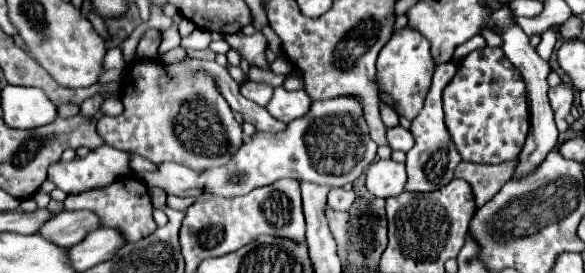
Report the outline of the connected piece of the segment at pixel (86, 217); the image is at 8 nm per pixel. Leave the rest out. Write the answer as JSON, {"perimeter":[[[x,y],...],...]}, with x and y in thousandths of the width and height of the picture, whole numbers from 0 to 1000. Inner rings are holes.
{"perimeter":[[[135,769],[135,777],[101,777],[94,799],[80,806],[67,857],[77,864],[84,886],[94,886],[97,901],[118,908],[132,886],[138,886],[152,850],[169,835],[169,806],[159,777]]]}

